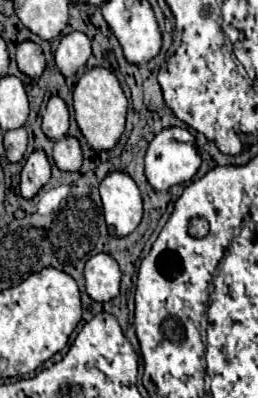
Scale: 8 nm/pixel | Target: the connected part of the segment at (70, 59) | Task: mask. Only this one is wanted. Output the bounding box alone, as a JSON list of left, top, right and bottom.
[55,32,91,76]

